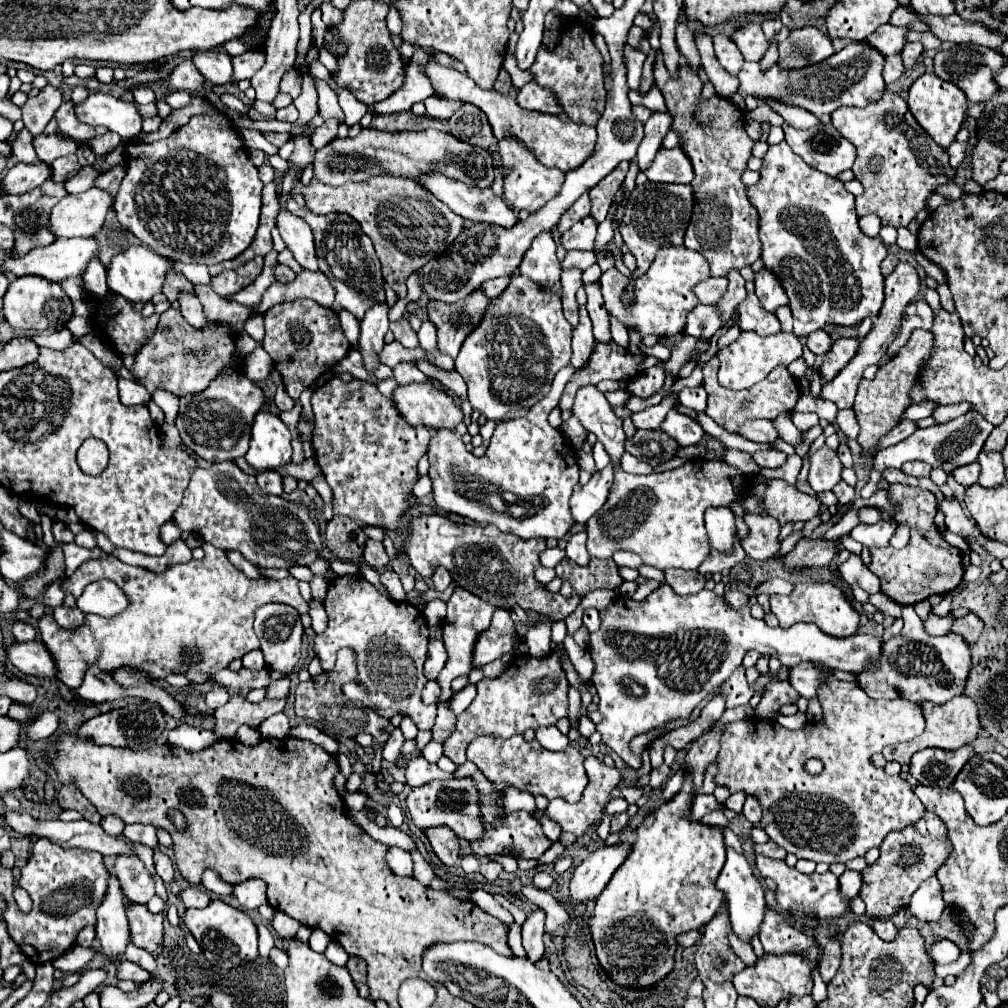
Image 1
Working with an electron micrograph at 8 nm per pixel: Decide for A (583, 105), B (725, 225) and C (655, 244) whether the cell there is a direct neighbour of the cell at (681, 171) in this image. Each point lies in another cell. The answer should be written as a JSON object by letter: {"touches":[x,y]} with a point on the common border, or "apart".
{"A":"apart","B":{"touches":[690,163]},"C":{"touches":[669,182]}}

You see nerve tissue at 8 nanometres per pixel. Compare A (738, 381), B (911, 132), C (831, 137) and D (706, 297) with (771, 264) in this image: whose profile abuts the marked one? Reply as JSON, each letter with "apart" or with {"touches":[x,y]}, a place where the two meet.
{"A":{"touches":[796,335]},"B":{"touches":[855,208]},"C":{"touches":[806,162]},"D":"apart"}

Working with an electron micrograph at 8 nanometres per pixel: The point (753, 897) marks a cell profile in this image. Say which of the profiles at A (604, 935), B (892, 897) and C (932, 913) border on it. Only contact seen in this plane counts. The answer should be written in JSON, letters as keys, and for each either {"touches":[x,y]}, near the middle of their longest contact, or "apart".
{"A":{"touches":[718,876]},"B":"apart","C":"apart"}

